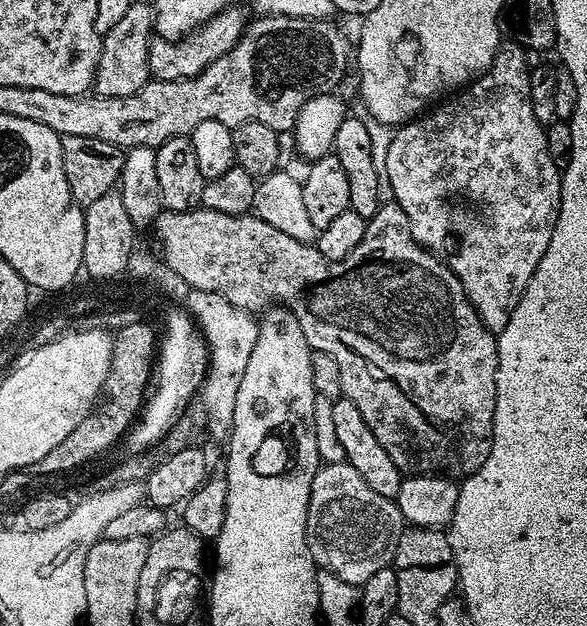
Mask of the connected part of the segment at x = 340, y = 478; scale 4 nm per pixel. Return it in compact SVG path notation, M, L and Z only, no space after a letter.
M324 464L314 474L314 482L310 486L310 502L306 514L306 542L317 569L342 578L342 582L362 585L366 578L378 574L378 570L389 567L395 561L400 535L406 531L404 515L395 500L382 498L377 492L350 466L342 464Z

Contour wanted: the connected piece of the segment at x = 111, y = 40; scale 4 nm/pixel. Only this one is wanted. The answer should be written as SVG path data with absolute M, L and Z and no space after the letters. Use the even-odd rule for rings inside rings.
M132 2L112 30L102 36L100 57L96 67L95 95L129 96L149 82L148 47L154 35L154 13L151 3Z

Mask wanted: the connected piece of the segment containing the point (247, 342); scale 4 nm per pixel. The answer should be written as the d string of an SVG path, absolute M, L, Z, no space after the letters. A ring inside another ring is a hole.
M197 288L191 289L187 294L189 296L186 309L192 319L195 320L196 326L208 345L208 372L200 384L199 395L201 397L209 396L212 400L224 400L224 402L227 402L224 404L224 417L221 420L216 416L209 418L208 432L214 439L224 442L232 433L232 419L234 418L234 406L232 404L238 398L238 386L242 386L242 374L246 374L246 366L250 362L250 353L254 350L254 342L258 342L260 337L260 325L253 313L234 306L234 302L226 302L226 298L222 298L222 294L198 290ZM220 352L228 352L229 357L220 357Z

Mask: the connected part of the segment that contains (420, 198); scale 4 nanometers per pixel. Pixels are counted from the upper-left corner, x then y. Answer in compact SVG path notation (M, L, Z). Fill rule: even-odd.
M511 38L505 39L496 52L494 62L477 80L473 80L459 94L445 99L436 107L415 120L399 125L393 131L396 133L393 134L388 149L382 152L382 172L386 177L387 187L388 184L392 187L391 199L404 211L410 222L413 238L448 265L448 268L462 282L468 301L474 306L480 320L493 334L498 334L504 329L506 322L510 322L510 314L514 306L518 306L522 298L522 290L526 290L526 282L530 282L538 262L542 262L542 254L546 254L546 246L550 246L550 238L556 225L556 212L560 208L562 172L557 168L554 158L550 158L545 125L540 124L538 118L534 118L534 106L530 106L530 69L523 46Z

